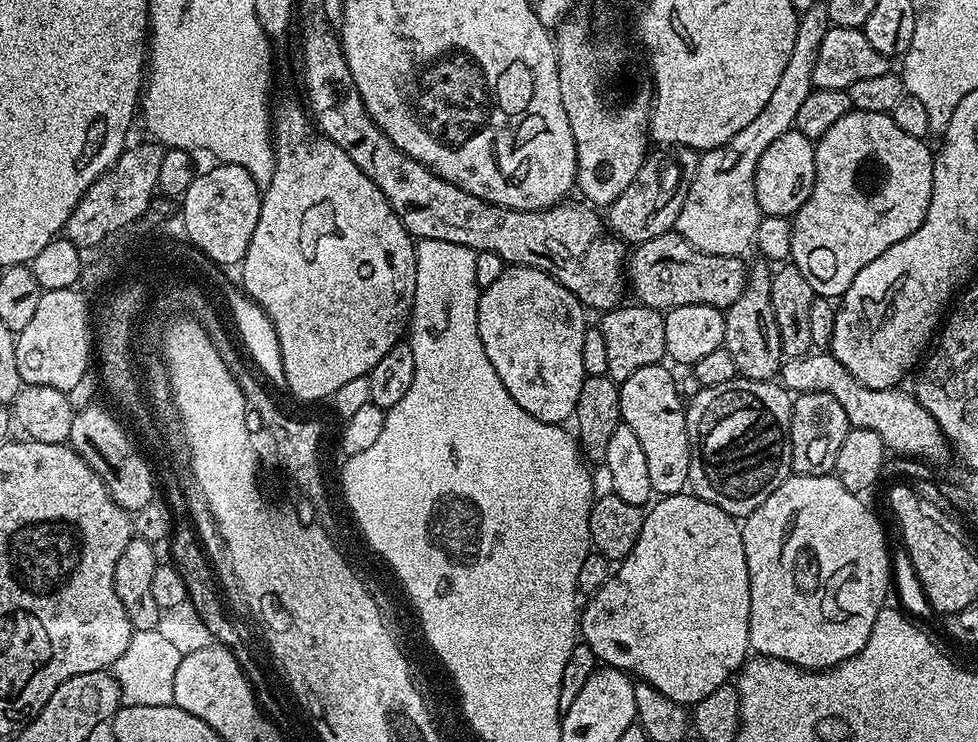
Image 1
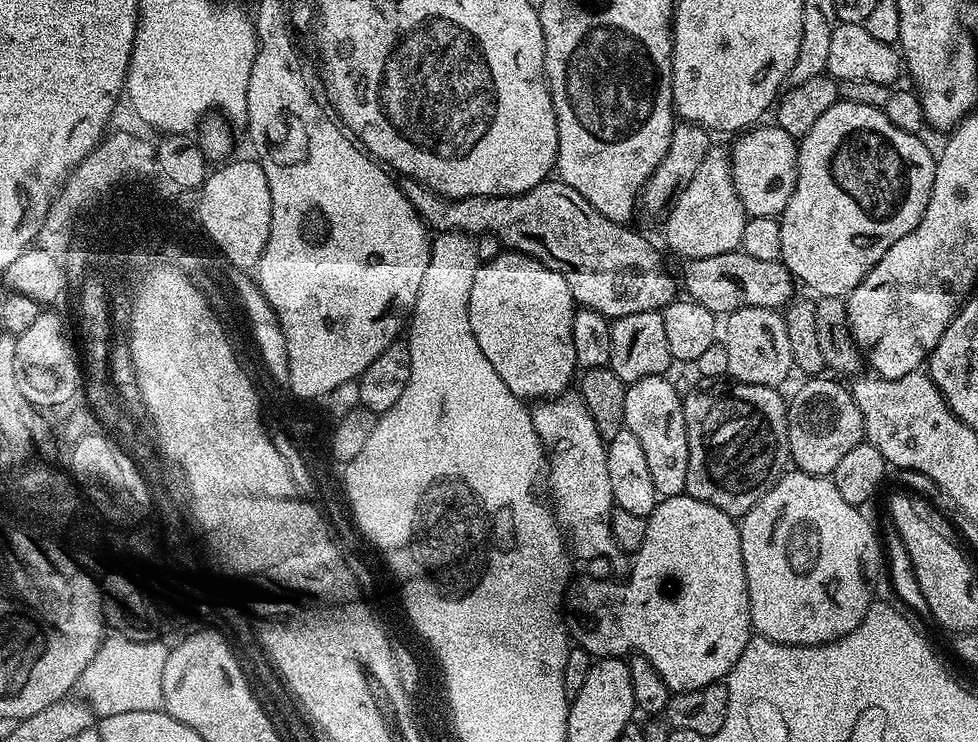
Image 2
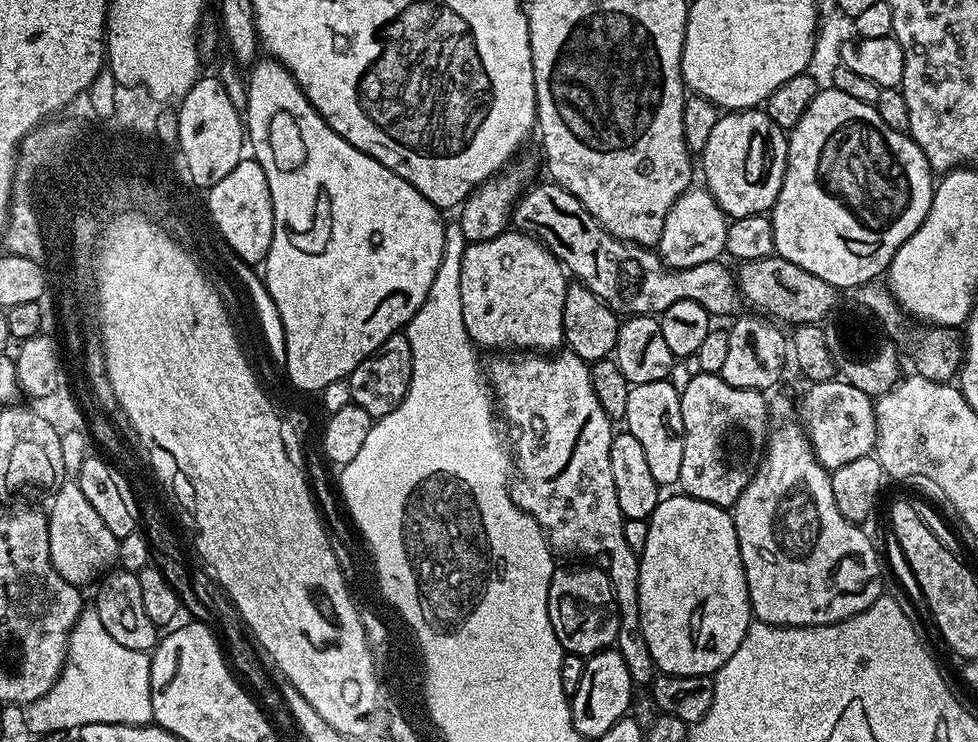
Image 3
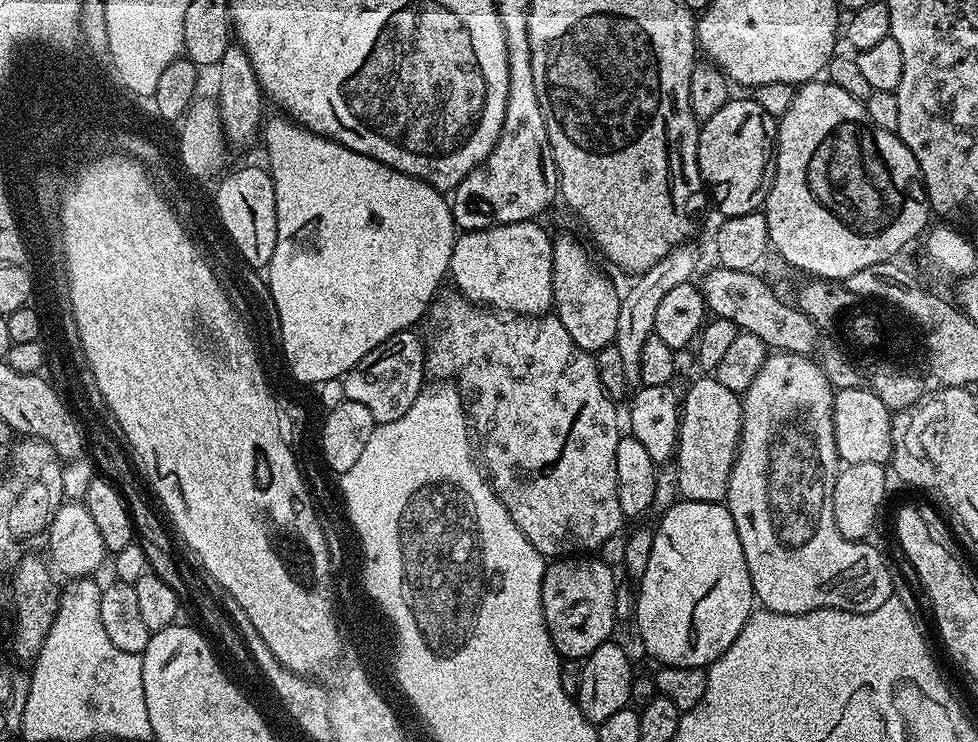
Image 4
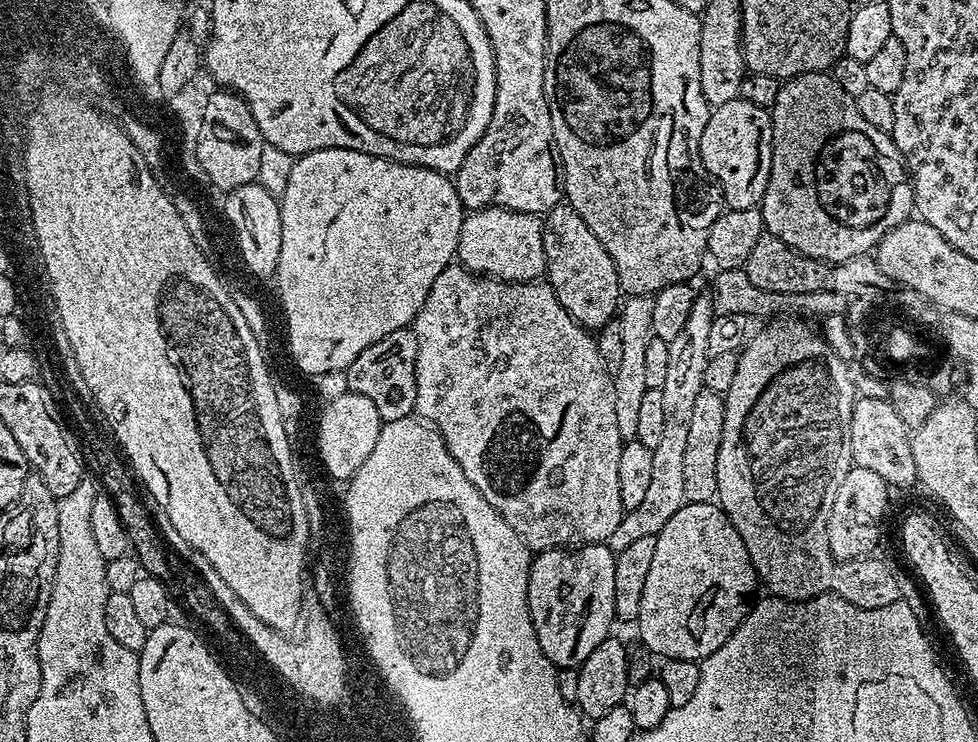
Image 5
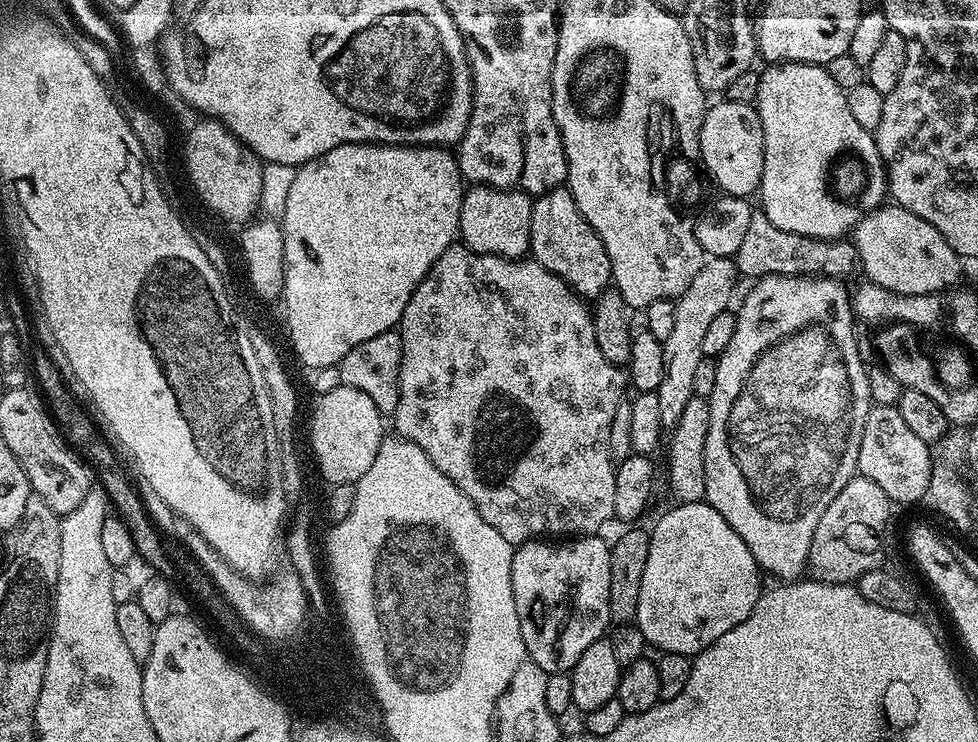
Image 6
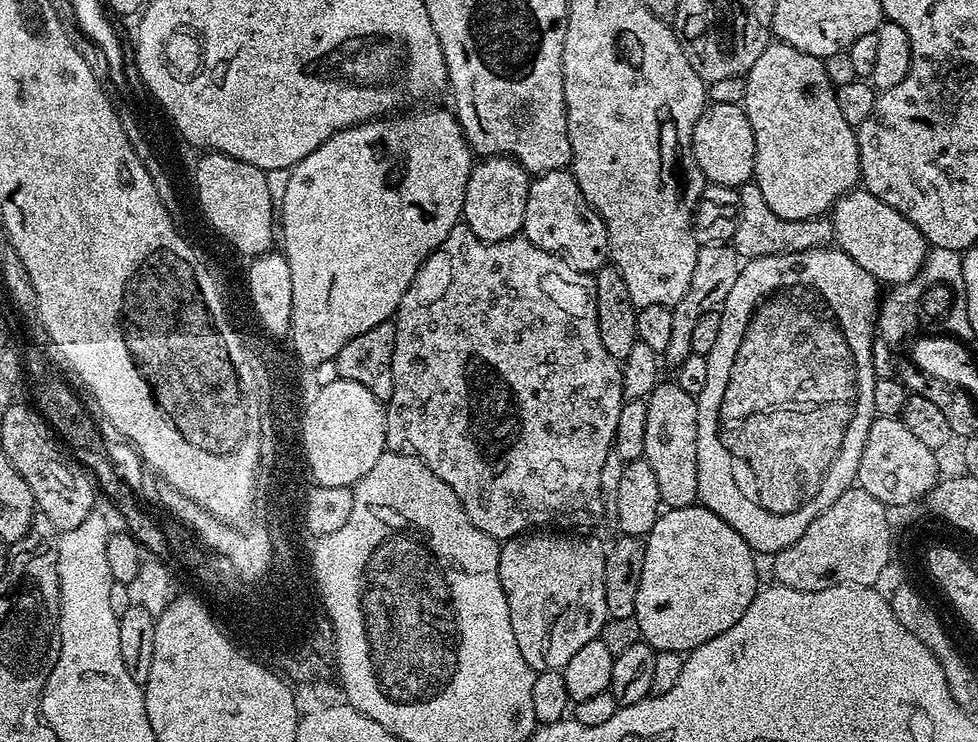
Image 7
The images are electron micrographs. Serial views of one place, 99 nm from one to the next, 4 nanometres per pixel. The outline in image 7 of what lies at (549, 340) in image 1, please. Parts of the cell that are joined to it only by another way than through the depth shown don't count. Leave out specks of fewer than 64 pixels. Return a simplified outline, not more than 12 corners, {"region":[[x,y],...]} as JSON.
{"region":[[473,163],[463,223],[487,244],[521,235],[530,173]]}

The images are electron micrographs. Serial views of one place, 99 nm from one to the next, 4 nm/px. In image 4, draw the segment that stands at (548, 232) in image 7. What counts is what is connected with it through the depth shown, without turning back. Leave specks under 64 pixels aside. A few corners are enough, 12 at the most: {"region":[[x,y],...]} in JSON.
{"region":[[576,236],[552,241],[554,315],[582,350],[616,339],[621,293]]}

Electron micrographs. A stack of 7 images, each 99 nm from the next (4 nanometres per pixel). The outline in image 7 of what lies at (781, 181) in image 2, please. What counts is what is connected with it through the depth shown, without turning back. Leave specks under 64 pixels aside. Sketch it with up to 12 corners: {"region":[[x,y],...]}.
{"region":[[709,103],[692,153],[705,181],[735,189],[756,170],[743,107]]}

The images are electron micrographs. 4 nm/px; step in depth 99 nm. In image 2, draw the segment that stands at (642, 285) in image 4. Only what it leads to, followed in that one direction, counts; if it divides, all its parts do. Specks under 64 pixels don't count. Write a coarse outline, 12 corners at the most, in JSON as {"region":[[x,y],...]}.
{"region":[[713,146],[663,221],[688,260],[734,252],[748,218]]}

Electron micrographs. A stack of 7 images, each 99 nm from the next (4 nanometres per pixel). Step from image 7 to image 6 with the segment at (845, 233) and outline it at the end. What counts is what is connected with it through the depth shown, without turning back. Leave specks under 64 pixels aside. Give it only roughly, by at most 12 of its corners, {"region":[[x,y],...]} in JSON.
{"region":[[892,202],[857,222],[859,267],[898,296],[943,293],[962,257]]}

